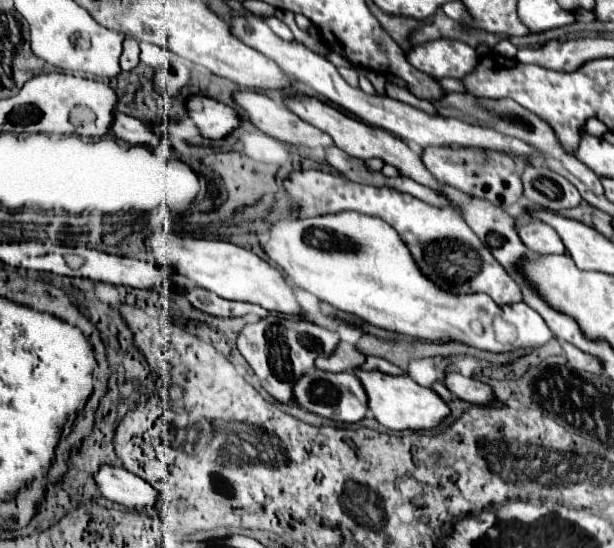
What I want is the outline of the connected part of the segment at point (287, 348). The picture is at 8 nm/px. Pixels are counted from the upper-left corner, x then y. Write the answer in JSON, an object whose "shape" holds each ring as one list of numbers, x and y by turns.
{"shape":[[264,317,256,323,248,323,242,327,236,339,238,351,258,375,260,385,278,401,290,401,292,385,302,373,308,371,308,367,314,367,318,351,320,357,328,357,332,355,332,349,336,349,338,343,338,333,330,329,324,329,310,321,294,321,280,317]]}

